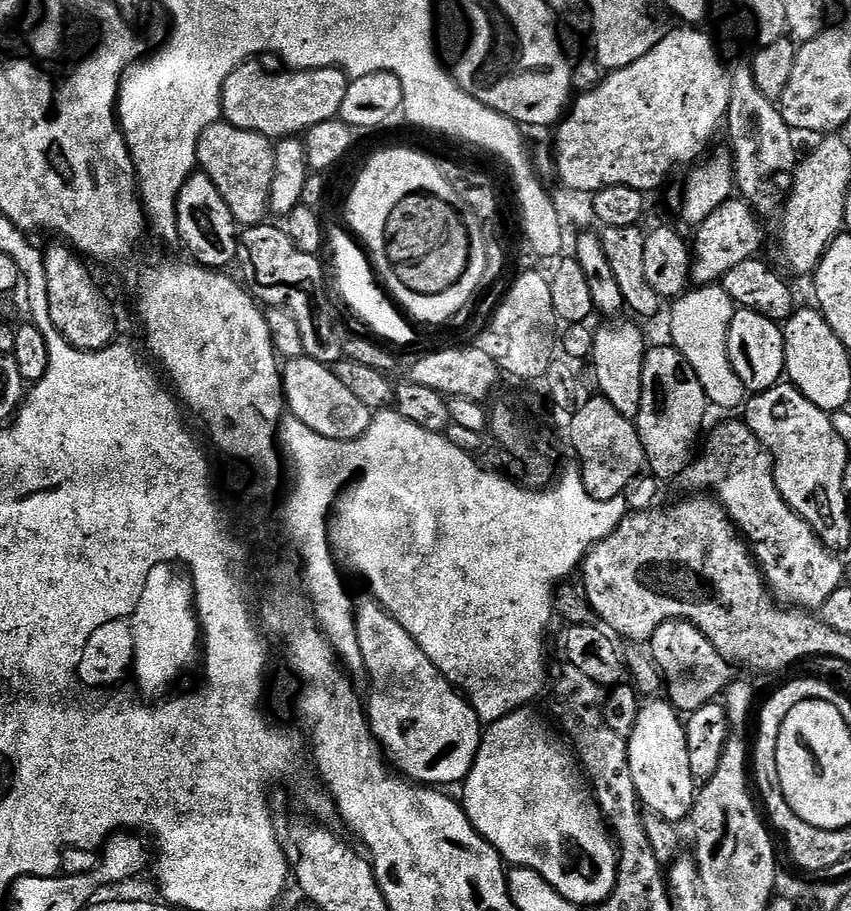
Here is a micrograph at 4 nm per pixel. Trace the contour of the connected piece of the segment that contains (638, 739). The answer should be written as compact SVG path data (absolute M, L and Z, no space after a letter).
M652 698L641 707L636 724L628 733L628 766L641 805L660 815L664 822L687 821L696 803L697 781L690 770L685 721L664 698Z

